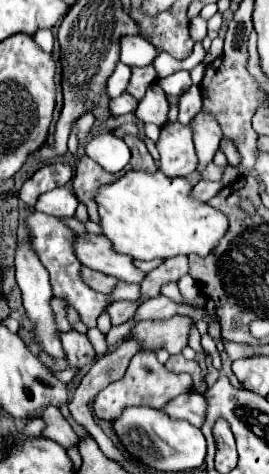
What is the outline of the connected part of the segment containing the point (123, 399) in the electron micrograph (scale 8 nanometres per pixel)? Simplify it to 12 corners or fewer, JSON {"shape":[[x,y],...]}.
{"shape":[[138,352],[124,378],[92,404],[96,418],[116,420],[128,406],[164,408],[192,390],[154,352]]}

